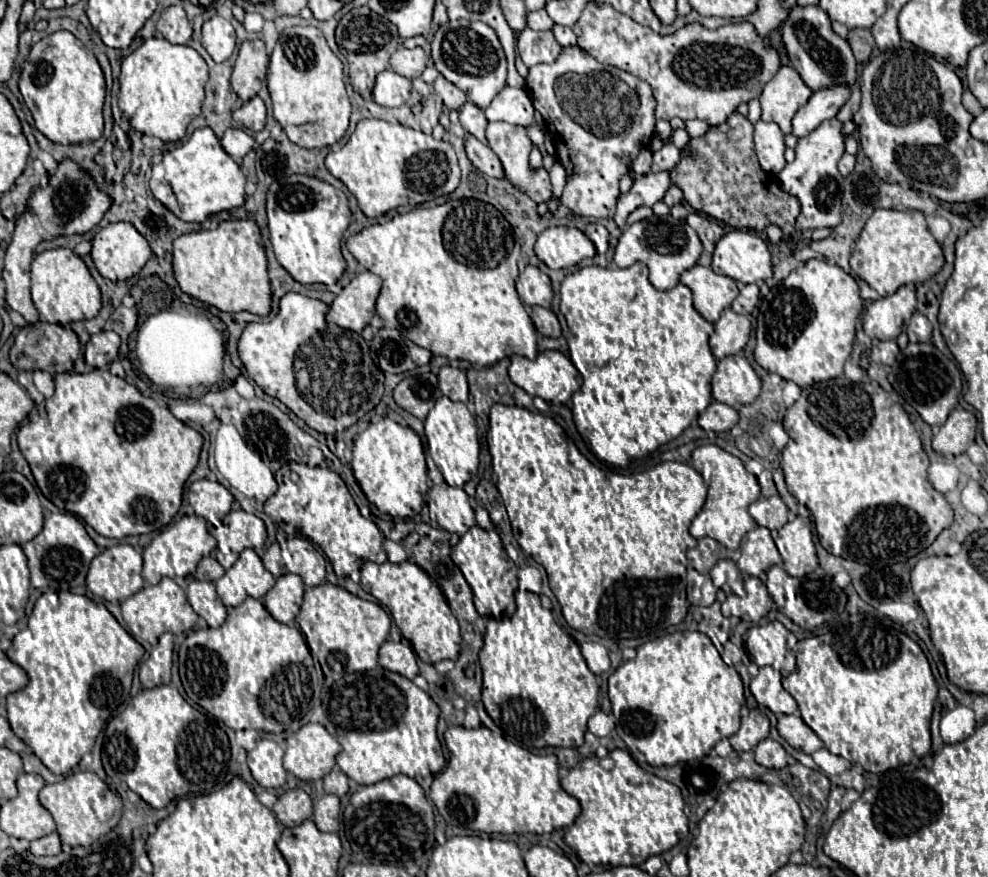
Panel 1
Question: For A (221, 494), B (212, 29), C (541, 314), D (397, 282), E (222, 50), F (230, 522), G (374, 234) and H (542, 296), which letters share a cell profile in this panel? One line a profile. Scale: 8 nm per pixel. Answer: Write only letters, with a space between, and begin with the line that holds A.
A
B E
C
D G
F
H

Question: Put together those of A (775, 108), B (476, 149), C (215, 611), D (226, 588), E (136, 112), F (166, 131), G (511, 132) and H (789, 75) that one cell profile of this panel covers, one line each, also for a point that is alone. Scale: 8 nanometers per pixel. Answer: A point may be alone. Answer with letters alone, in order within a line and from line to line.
A H
B
C
D
E F
G

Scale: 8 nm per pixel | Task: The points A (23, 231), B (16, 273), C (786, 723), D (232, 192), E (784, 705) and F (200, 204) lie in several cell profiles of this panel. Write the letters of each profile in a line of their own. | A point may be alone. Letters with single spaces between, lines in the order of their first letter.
A B
C
D F
E

